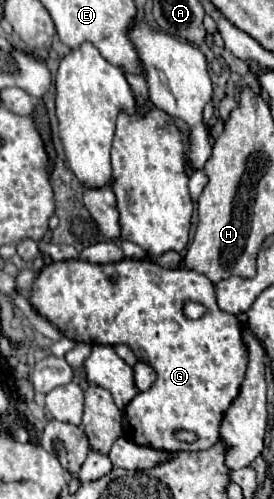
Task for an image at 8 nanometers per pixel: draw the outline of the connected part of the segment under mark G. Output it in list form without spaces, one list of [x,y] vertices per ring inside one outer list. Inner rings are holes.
[[[129,258],[115,264],[91,264],[87,260],[65,260],[45,264],[31,286],[29,304],[53,326],[57,326],[63,336],[85,342],[85,344],[127,344],[133,348],[141,362],[147,362],[157,372],[157,382],[147,390],[139,392],[125,408],[123,430],[125,438],[139,446],[149,446],[157,450],[201,450],[211,448],[219,438],[219,422],[231,400],[239,394],[239,386],[247,370],[247,348],[239,322],[233,314],[221,312],[215,302],[215,286],[199,272],[187,268],[165,270],[155,262],[129,262]],[[117,274],[119,280],[111,282],[109,276]],[[195,300],[207,308],[207,314],[199,320],[187,320],[183,316],[183,302]],[[175,428],[193,430],[197,442],[185,444],[173,436]]]

